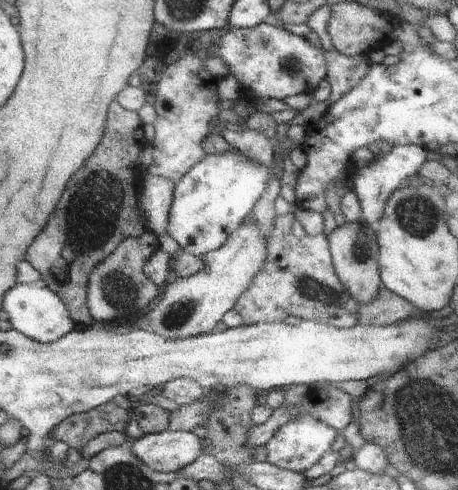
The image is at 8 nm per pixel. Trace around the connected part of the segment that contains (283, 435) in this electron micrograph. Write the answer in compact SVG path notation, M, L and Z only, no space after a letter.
M310 415L293 417L284 426L281 426L274 436L267 442L268 458L266 462L281 469L302 473L313 467L332 448L336 439L336 432L331 426L320 422Z

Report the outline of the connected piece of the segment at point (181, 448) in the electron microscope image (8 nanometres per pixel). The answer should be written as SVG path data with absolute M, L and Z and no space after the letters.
M168 428L130 441L130 446L133 453L152 470L177 473L202 454L201 442L199 432Z

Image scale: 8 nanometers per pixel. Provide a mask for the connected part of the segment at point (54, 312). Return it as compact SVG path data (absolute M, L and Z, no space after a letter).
M43 283L16 284L4 296L4 310L14 330L41 343L51 343L76 328L63 300Z

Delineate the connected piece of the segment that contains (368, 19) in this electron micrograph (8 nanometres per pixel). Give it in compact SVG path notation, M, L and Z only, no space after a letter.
M344 1L331 6L326 30L336 51L349 57L356 57L393 42L395 40L394 29L397 29L402 22L404 21L399 21L386 11L371 9L356 1Z

